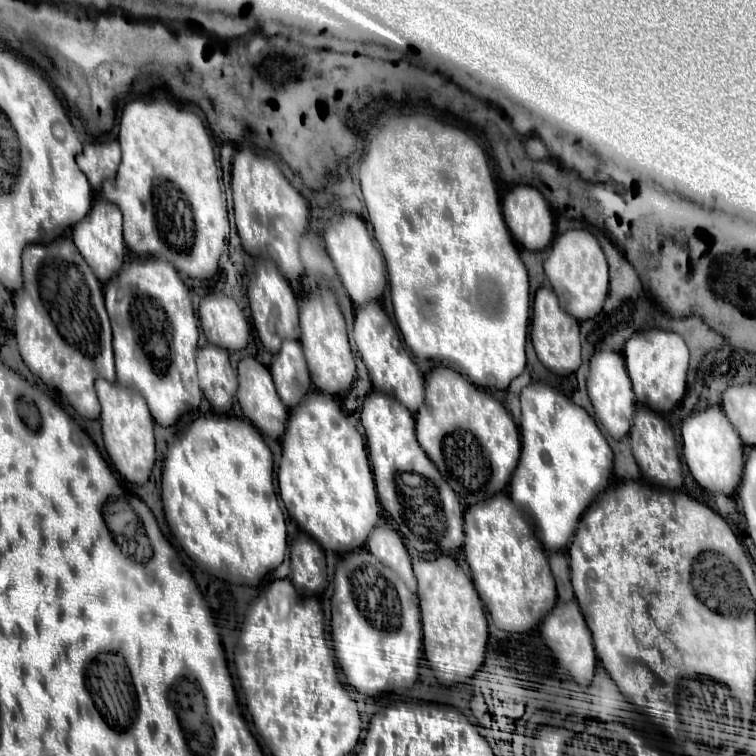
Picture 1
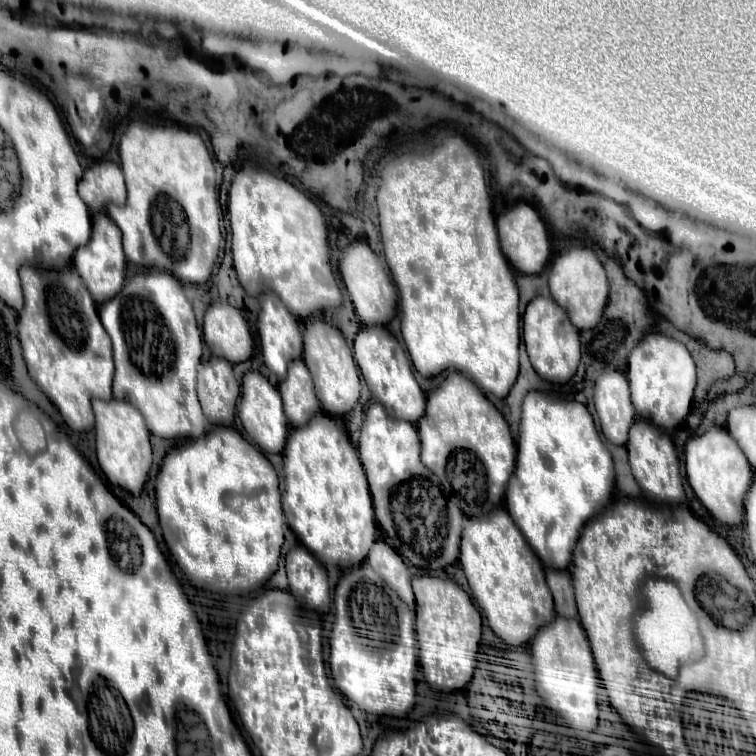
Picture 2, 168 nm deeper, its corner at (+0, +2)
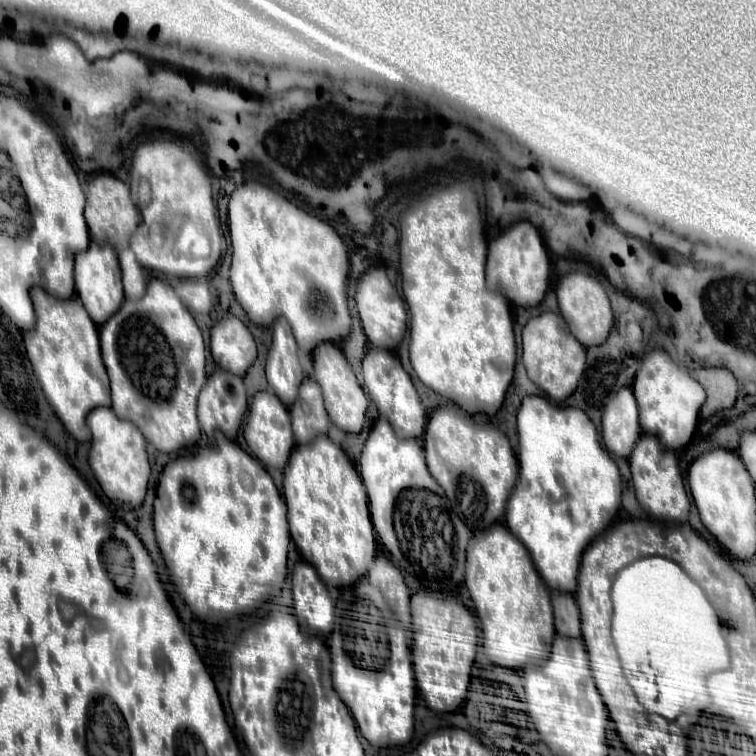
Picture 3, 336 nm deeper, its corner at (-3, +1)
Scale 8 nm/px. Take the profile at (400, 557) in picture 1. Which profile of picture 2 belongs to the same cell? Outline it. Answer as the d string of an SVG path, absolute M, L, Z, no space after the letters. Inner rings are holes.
M376 540L368 552L370 566L384 578L384 582L398 592L398 596L406 604L414 604L414 592L410 584L410 570L404 564L402 556L394 552L392 546L388 546L384 540Z

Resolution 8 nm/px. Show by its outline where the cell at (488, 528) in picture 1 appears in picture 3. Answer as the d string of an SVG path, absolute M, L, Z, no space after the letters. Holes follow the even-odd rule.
M495 523L489 529L475 533L467 549L465 585L479 617L481 647L491 663L517 671L549 657L555 637L549 589L535 571L527 549L505 525Z

